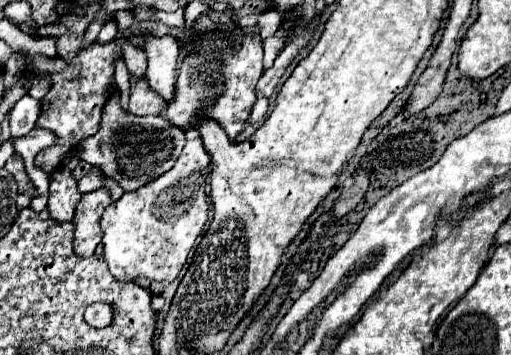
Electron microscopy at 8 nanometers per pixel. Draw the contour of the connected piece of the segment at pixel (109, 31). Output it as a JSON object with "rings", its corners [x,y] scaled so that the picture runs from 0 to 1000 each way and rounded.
{"rings":[[[209,59],[209,65],[202,70],[194,104],[190,104],[190,121],[213,121],[213,115],[221,115],[225,93],[229,93],[229,65],[225,65],[225,59]]]}

